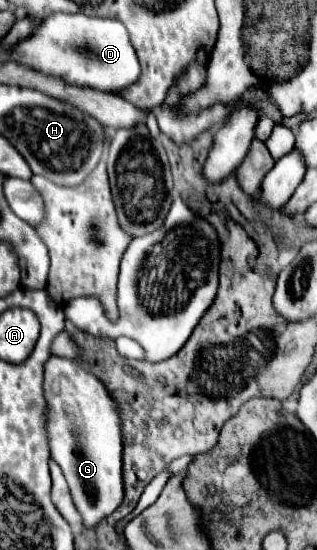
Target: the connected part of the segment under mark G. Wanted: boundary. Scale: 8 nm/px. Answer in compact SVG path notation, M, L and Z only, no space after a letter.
M49 357L45 363L45 399L49 405L49 447L51 457L63 469L69 483L73 503L83 517L85 529L95 529L105 517L109 517L123 503L123 423L119 417L117 403L105 389L105 385L85 371L79 363L75 365L65 357Z

